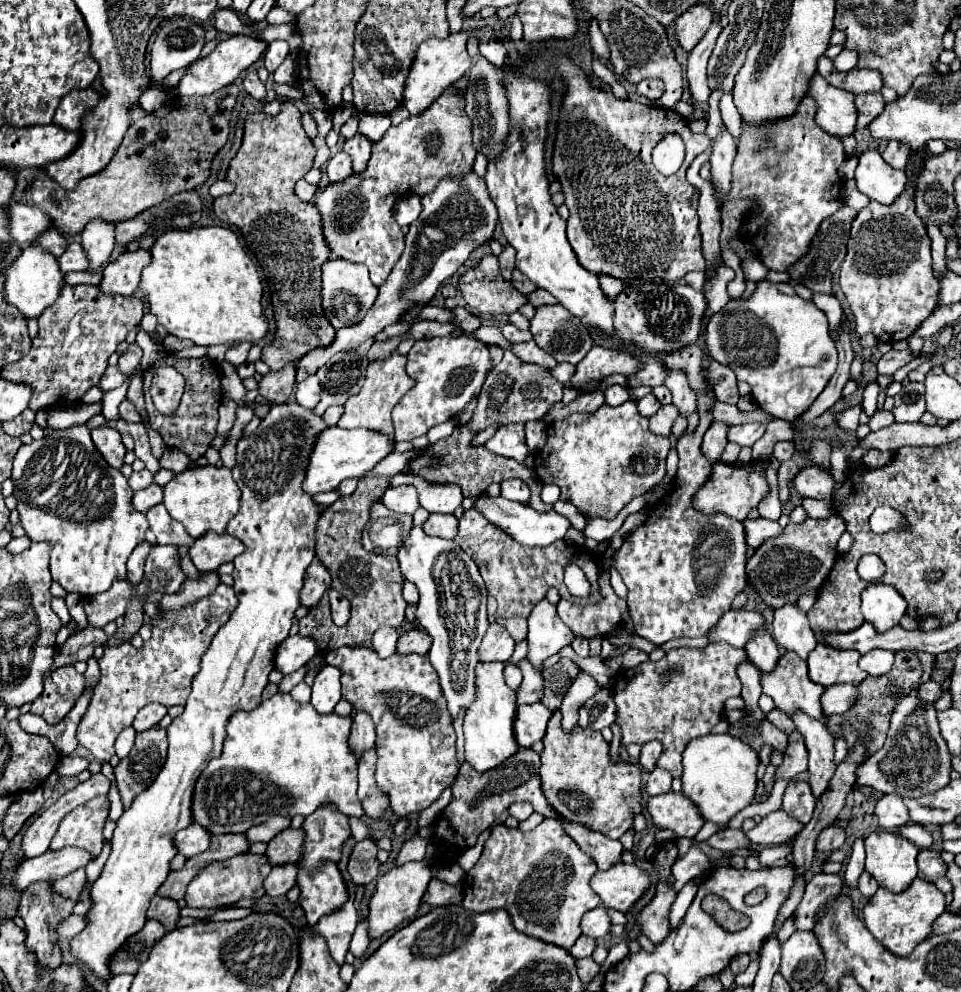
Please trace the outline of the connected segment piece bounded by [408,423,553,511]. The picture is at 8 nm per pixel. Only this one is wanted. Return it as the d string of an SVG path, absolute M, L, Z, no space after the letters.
M462 423L458 427L454 427L454 433L446 439L440 439L436 443L430 443L428 447L422 449L422 453L418 457L414 457L410 463L408 463L408 475L414 475L414 477L422 477L424 481L428 483L436 483L436 485L460 485L462 487L462 493L464 497L470 497L470 499L476 499L478 495L482 495L492 483L500 483L500 481L506 481L508 477L520 477L522 481L528 481L530 489L534 491L532 493L532 499L534 499L534 509L538 511L550 511L553 509L553 505L546 505L540 501L540 489L542 489L542 483L538 483L536 479L536 473L524 465L520 465L518 461L514 459L508 459L508 457L500 457L492 451L488 451L484 445L472 445L472 439L476 437L476 433L468 427L468 423Z

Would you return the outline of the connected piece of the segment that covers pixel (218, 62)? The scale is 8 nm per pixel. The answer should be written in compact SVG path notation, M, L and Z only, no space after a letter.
M234 35L226 41L220 41L210 55L200 57L200 59L192 61L192 65L186 67L186 73L176 87L176 97L210 95L210 93L220 91L222 87L230 85L242 71L246 71L254 61L258 61L258 57L262 53L264 53L264 41L262 39L250 39L248 35Z

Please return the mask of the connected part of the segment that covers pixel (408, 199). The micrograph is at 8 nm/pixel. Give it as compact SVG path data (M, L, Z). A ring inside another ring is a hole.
M404 195L398 199L396 209L394 209L394 217L400 227L406 227L412 221L416 221L418 215L420 215L420 197L418 195Z

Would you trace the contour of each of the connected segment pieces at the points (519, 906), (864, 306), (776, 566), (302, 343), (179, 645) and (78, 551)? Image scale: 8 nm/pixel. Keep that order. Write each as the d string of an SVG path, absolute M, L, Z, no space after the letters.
M544 819L528 833L496 825L482 857L466 873L462 905L472 913L504 909L520 933L570 949L580 937L582 915L600 905L600 897L588 885L596 869L592 857L580 851L556 819Z
M926 147L912 151L908 165L914 167L914 177L904 193L892 205L870 201L852 223L848 253L840 267L840 289L850 305L856 337L872 333L884 343L908 339L938 303L940 283L932 275L930 237L914 207L916 181L924 159Z
M836 513L828 519L812 519L808 517L804 523L788 523L778 537L770 537L758 549L754 549L752 557L746 561L746 579L760 595L766 607L780 609L780 605L796 603L800 595L808 591L818 591L826 581L832 565L836 563L838 553L834 551L840 535L846 531L844 519Z
M282 101L278 115L264 115L264 113L252 113L244 121L244 137L242 145L236 153L236 157L230 161L226 169L226 181L234 183L236 189L230 195L222 195L214 199L214 213L224 223L234 223L242 237L246 239L248 249L256 255L270 293L272 293L272 307L274 307L274 321L276 321L276 333L274 341L268 343L262 349L262 361L272 369L278 371L286 363L298 363L298 359L308 353L310 349L330 345L334 339L334 329L326 321L322 307L320 307L320 265L328 259L328 247L322 237L322 225L318 209L312 203L302 203L294 195L294 185L298 179L302 179L312 169L314 159L314 145L308 139L308 135L302 129L300 123L300 111L294 103Z
M220 583L210 597L204 597L192 607L184 607L182 611L164 613L164 619L156 619L152 637L142 645L142 649L132 645L106 647L104 657L100 659L100 683L96 685L88 711L76 731L78 745L88 749L98 761L110 761L114 755L116 735L124 727L132 725L136 713L144 705L184 705L190 693L192 677L200 671L202 655L236 605L238 599L232 587Z
M86 425L64 429L64 437L54 437L54 433L50 433L30 445L22 445L14 457L12 481L14 497L18 499L16 509L26 535L32 541L50 541L54 547L50 553L50 573L54 581L66 591L78 591L84 597L92 597L106 591L114 579L124 579L126 561L134 547L144 541L148 521L144 513L132 507L132 489L126 477L118 469L112 469L96 451Z

